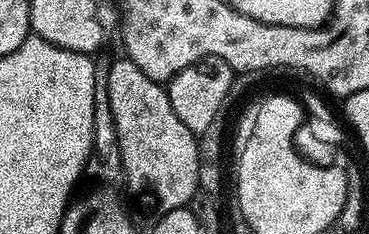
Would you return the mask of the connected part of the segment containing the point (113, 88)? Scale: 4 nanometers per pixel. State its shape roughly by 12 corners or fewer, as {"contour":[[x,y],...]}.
{"contour":[[113,58],[124,183],[161,212],[200,187],[197,136],[167,90]]}

